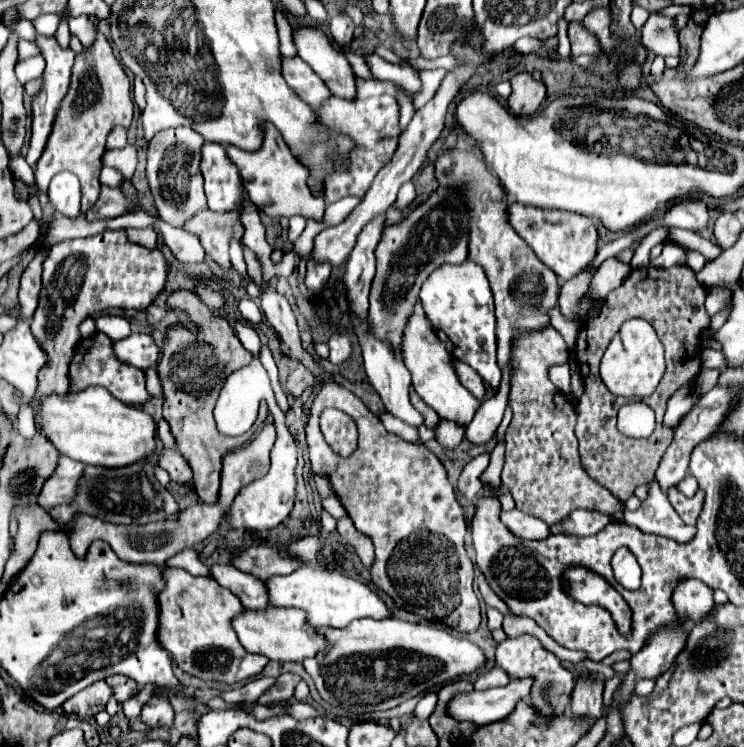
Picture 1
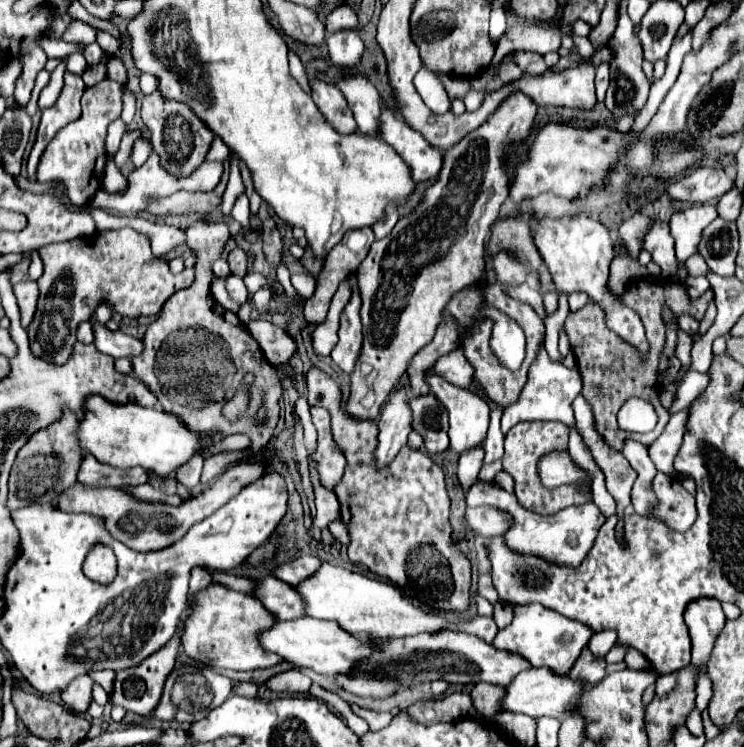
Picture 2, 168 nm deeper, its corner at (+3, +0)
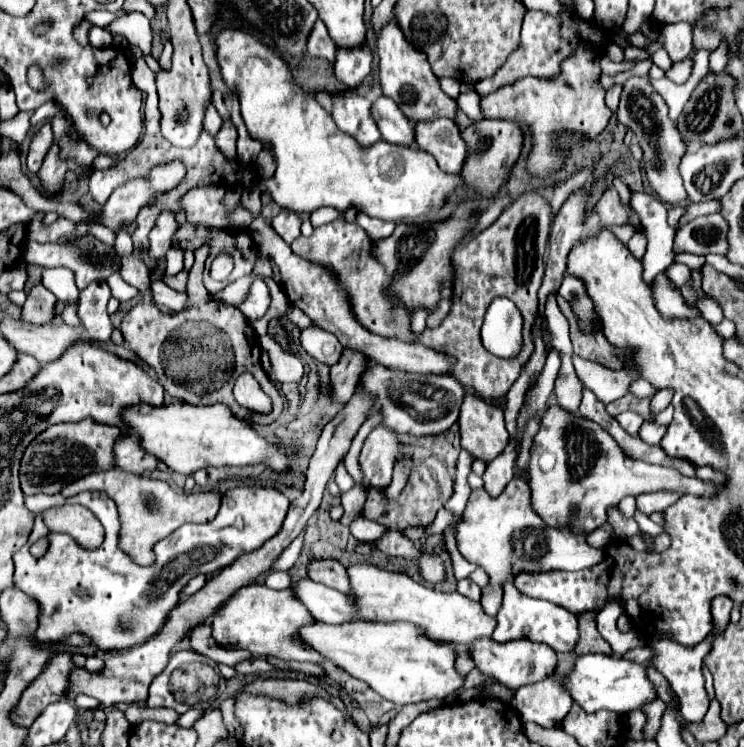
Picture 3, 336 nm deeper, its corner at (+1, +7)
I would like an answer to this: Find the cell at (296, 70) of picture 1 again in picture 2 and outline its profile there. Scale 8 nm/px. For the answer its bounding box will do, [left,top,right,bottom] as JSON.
[309,79,357,135]

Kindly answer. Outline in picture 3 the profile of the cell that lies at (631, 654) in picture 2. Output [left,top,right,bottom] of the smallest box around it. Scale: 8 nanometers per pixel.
[649,630,723,722]

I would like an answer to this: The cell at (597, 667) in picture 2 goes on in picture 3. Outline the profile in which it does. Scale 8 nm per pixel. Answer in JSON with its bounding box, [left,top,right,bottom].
[575,612,613,656]

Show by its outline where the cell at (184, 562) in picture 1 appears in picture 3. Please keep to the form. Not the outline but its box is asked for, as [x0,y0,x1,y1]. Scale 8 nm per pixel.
[266,571,293,590]

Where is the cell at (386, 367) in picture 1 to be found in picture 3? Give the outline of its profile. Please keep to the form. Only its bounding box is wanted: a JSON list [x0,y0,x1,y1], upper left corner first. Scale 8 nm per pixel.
[359,424,401,490]

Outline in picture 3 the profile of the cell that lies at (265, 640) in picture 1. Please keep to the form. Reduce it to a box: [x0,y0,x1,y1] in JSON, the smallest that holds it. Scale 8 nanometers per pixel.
[299,622,465,706]

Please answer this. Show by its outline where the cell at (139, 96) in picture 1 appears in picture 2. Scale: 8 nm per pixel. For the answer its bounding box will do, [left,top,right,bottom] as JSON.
[139,73,157,95]

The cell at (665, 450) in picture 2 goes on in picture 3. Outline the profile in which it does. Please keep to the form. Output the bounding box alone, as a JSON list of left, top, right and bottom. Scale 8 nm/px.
[639,422,665,444]

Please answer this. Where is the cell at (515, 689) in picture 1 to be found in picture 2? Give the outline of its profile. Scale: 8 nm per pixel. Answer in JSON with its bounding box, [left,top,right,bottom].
[499,667,583,721]

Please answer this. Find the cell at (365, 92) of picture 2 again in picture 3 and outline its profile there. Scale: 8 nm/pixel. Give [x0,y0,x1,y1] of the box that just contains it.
[373,96,419,150]

